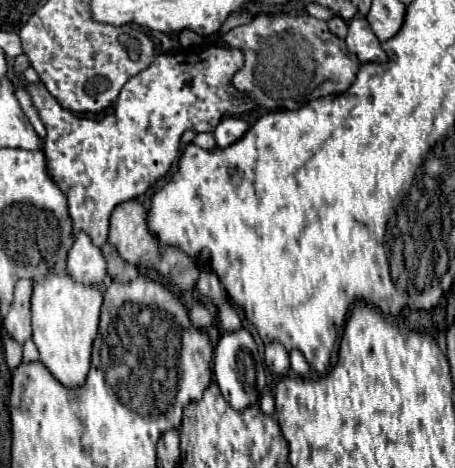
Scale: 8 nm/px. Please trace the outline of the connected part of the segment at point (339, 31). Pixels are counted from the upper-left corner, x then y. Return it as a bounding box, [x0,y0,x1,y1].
[329,18,347,38]

